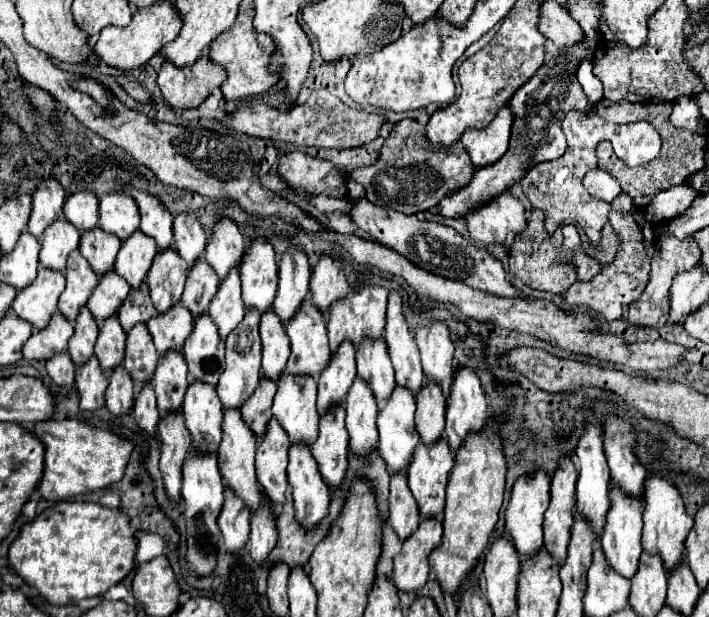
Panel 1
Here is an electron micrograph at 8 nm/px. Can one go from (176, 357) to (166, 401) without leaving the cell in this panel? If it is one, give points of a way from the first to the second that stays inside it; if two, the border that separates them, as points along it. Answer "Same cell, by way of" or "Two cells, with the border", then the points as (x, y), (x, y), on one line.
Same cell, by way of (158, 379)

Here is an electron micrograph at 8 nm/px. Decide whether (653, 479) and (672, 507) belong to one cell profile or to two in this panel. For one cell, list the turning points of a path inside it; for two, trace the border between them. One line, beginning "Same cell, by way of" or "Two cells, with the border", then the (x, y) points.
Same cell, by way of (664, 493)

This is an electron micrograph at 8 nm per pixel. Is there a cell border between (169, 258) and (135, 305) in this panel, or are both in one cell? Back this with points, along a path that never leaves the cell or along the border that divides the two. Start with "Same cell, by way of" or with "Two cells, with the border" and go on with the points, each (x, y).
Two cells, with the border (145, 283), (147, 284), (147, 287), (150, 289), (150, 296), (152, 302), (154, 303), (154, 306), (156, 307), (157, 313)

